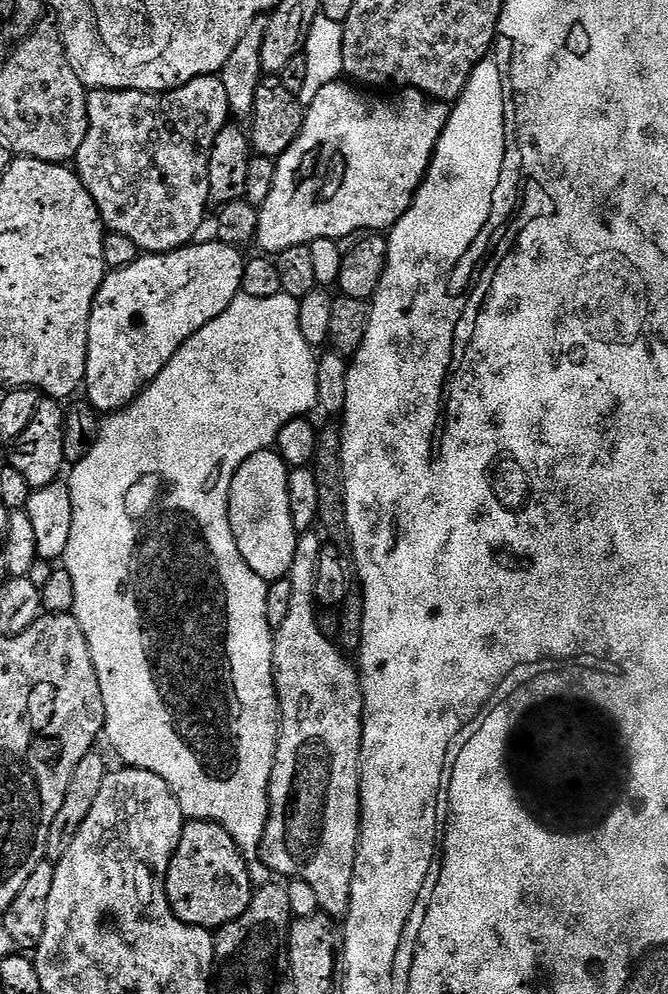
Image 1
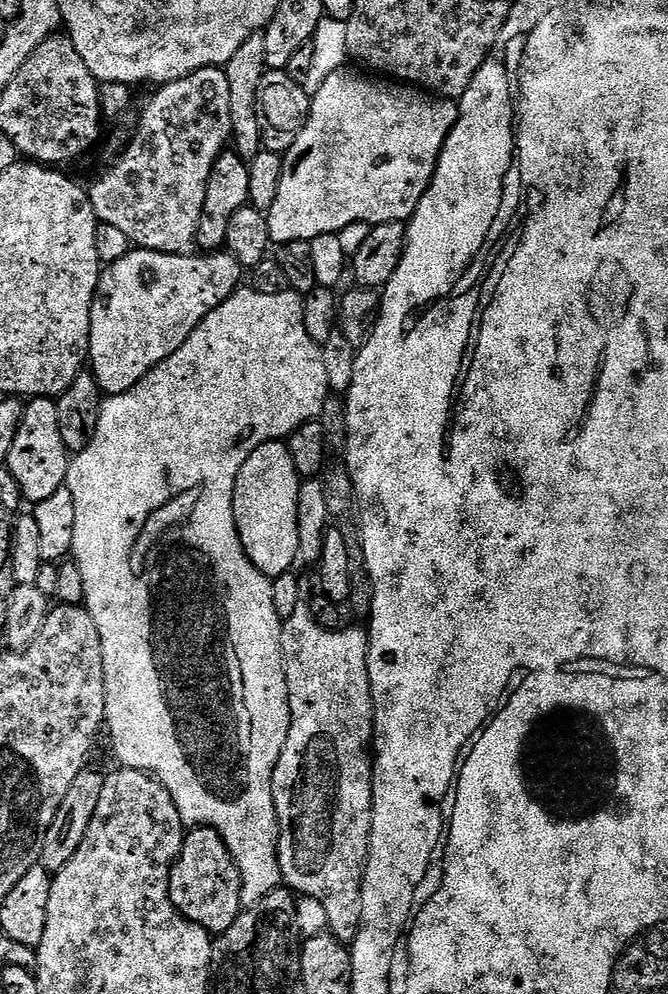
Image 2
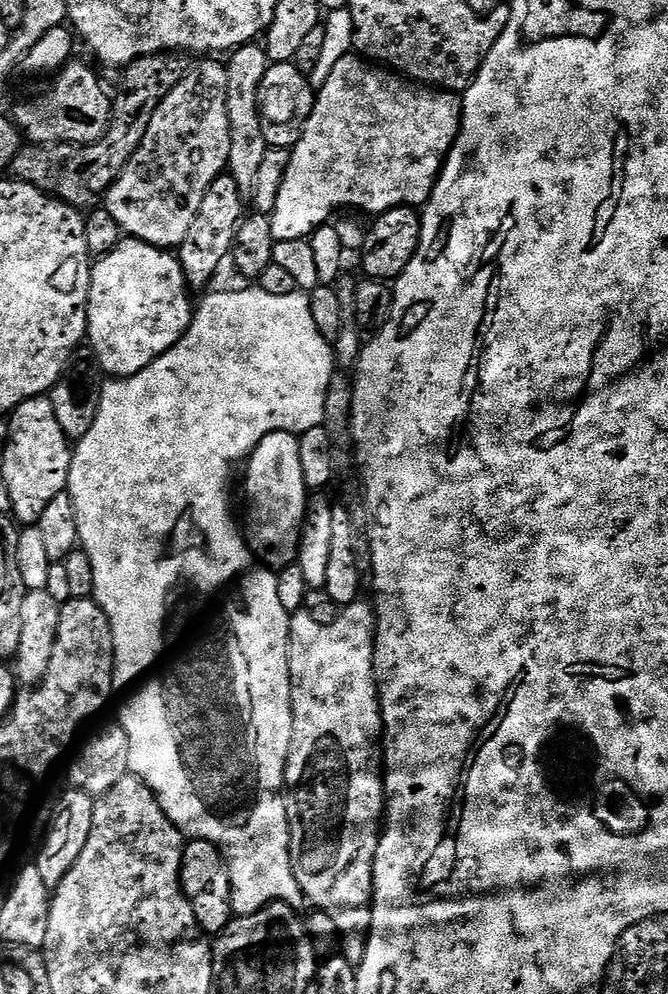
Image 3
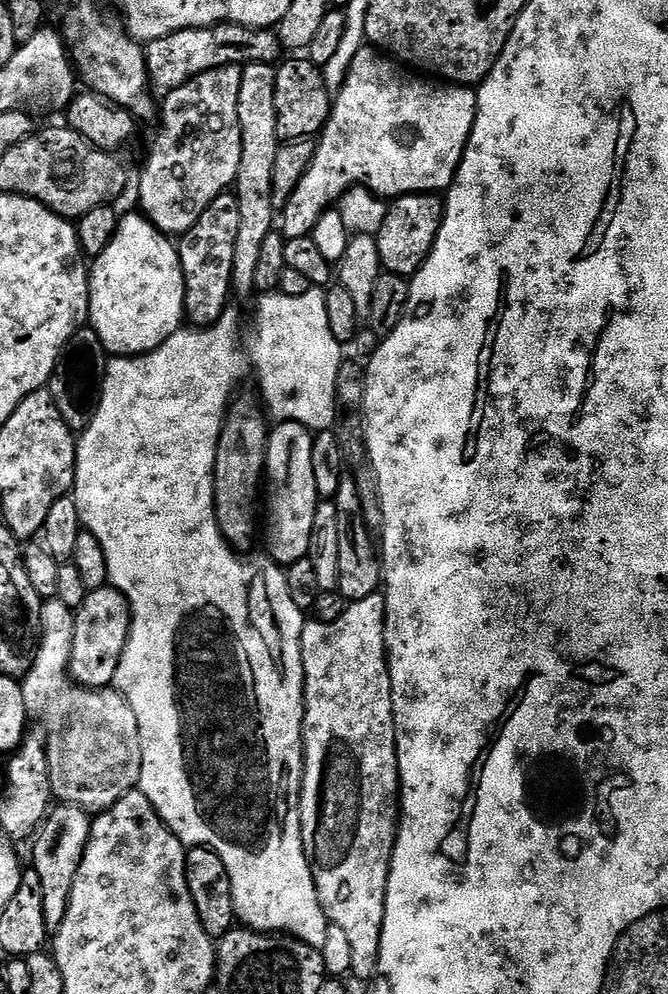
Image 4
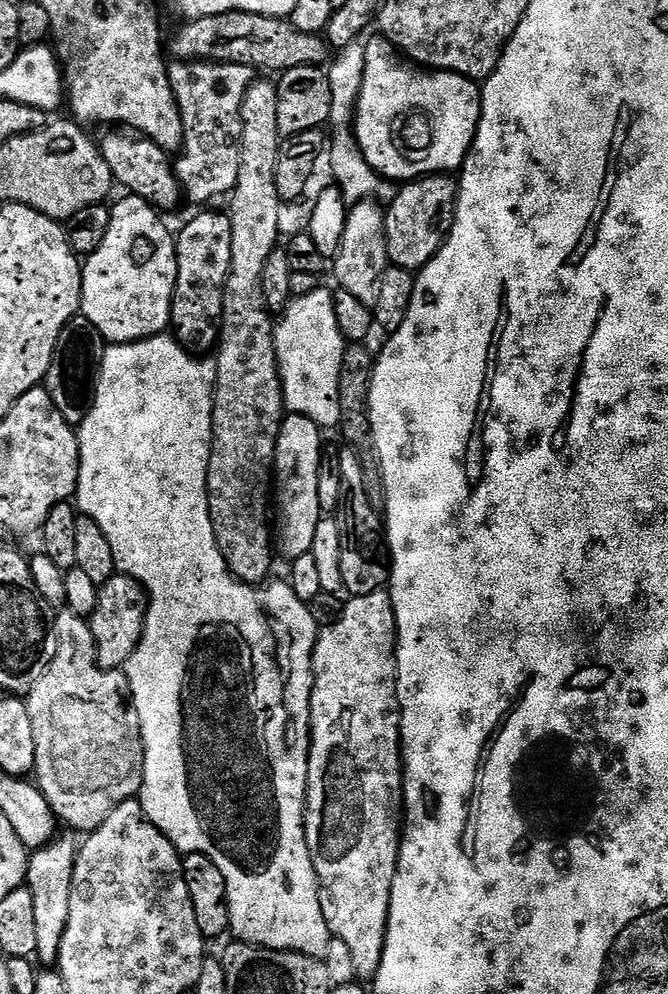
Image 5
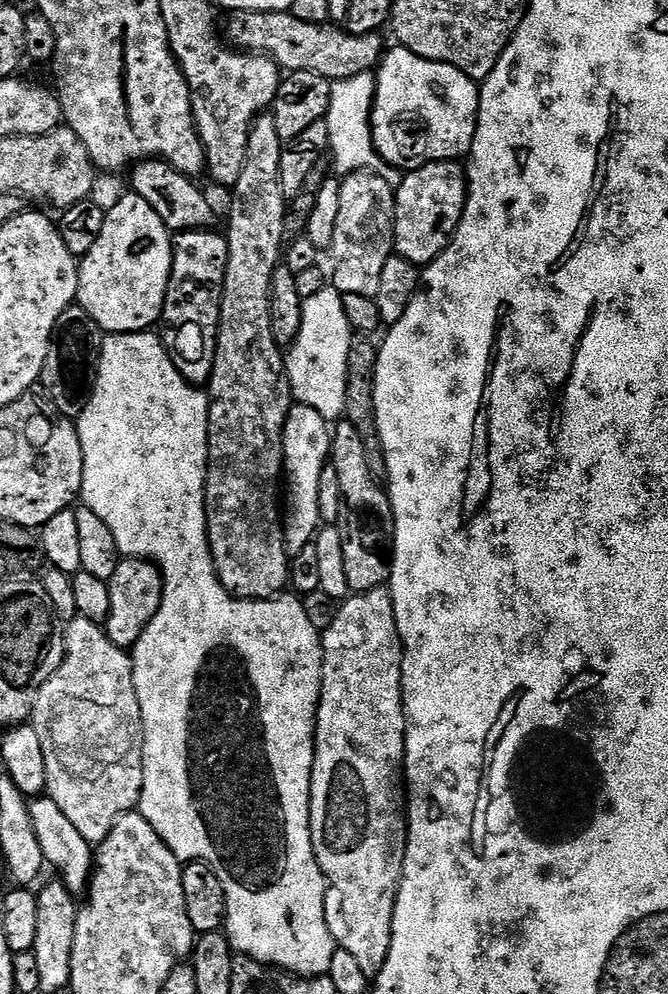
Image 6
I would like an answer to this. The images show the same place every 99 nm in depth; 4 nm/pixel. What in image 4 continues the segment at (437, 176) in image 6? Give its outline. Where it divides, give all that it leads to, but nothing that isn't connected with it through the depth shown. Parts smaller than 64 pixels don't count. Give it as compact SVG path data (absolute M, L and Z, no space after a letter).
M418 192L410 196L397 196L388 204L386 222L382 222L382 230L375 233L378 254L380 255L380 267L385 273L411 278L417 270L426 262L426 258L432 252L436 241L436 235L440 229L440 223L444 221L444 200L439 195Z

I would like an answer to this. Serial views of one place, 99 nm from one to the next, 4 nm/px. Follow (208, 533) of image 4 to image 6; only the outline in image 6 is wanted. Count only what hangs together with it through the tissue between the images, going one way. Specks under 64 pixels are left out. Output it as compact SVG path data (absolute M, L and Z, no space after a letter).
M152 330L105 335L100 341L100 362L96 366L95 377L90 402L78 417L84 455L84 477L80 491L83 507L94 510L94 514L106 522L110 534L114 534L114 542L118 542L121 557L150 560L164 576L162 606L158 606L158 614L154 614L150 626L146 626L142 638L138 638L130 652L134 690L138 694L144 727L144 785L138 810L179 860L205 864L214 870L214 874L218 874L218 882L222 882L222 890L226 894L226 935L239 955L291 972L294 976L326 976L337 947L335 938L330 934L330 926L326 926L324 903L328 879L316 861L310 830L316 711L320 705L321 633L314 622L306 618L303 599L295 595L284 594L271 600L239 600L222 586L214 570L204 509L204 480L208 476L208 393L203 387L188 384L186 378L178 374L159 335Z

